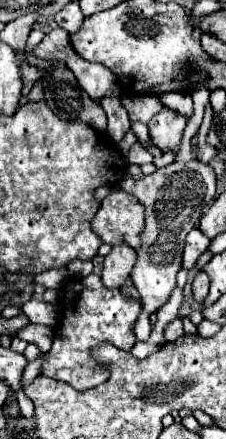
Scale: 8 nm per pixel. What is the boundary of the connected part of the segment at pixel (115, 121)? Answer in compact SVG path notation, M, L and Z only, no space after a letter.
M113 94L105 96L101 100L101 106L103 106L103 110L105 110L107 118L109 118L107 134L109 134L109 138L113 142L119 142L127 134L127 130L131 128L129 114L127 114L127 110L121 104L121 96L113 96Z

